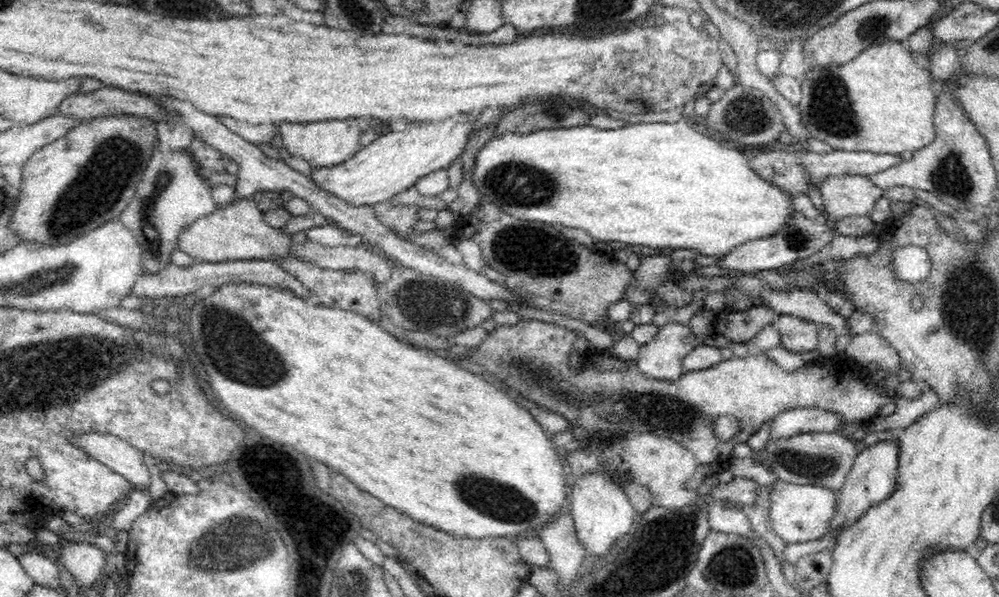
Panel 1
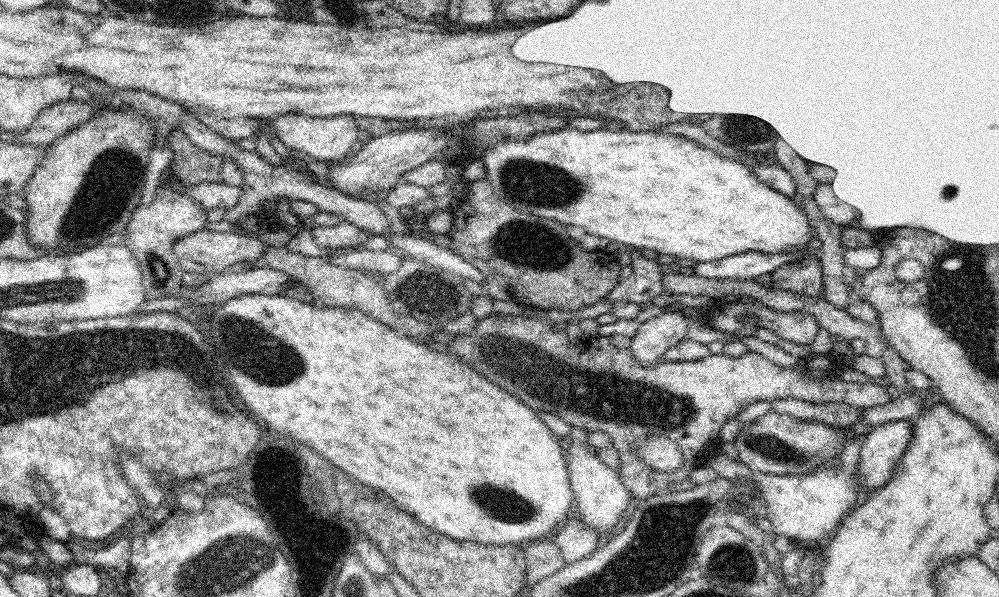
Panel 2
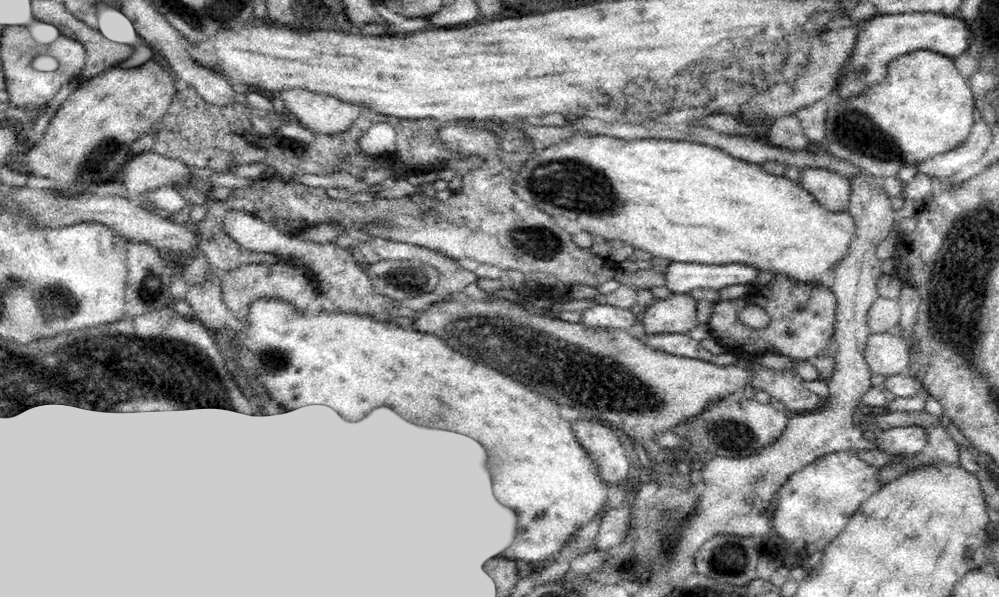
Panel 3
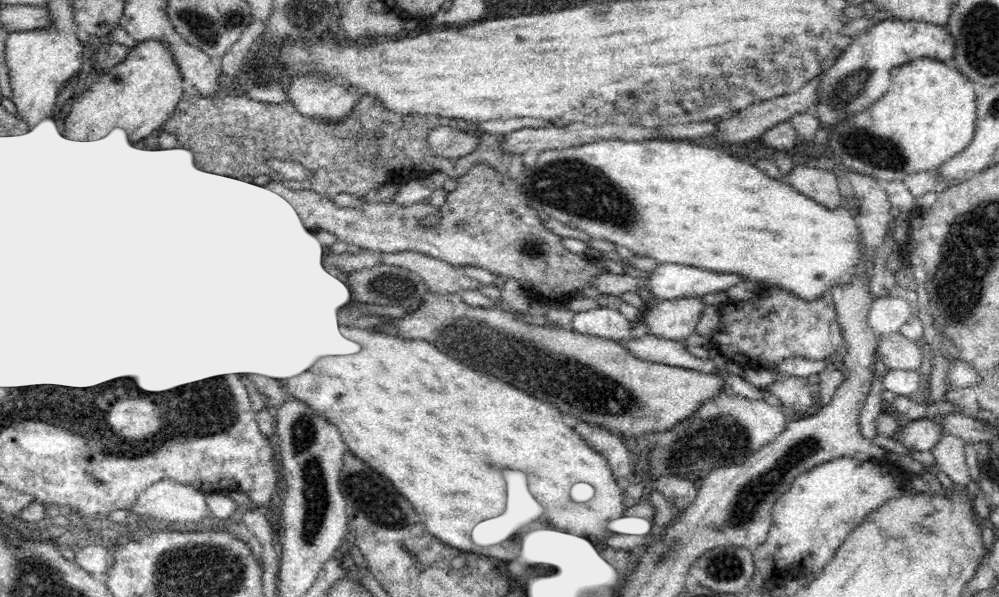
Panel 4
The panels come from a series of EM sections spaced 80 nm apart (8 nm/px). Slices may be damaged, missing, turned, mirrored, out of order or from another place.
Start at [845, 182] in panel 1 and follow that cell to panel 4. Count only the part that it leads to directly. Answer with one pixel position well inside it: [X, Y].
[821, 186]

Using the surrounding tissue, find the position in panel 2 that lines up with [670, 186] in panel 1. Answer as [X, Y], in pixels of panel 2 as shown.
[672, 190]

